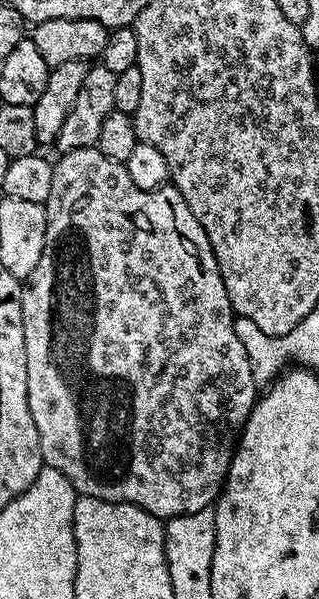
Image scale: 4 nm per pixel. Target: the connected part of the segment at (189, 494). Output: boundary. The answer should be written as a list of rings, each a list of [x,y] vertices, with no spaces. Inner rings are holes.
[[[91,146],[61,154],[58,159],[53,162],[51,196],[47,196],[47,200],[43,203],[47,216],[47,236],[43,244],[43,256],[39,256],[39,264],[35,264],[35,272],[31,272],[31,276],[24,279],[21,287],[23,344],[27,352],[27,404],[31,408],[31,420],[35,420],[35,428],[39,432],[41,461],[44,465],[63,472],[63,476],[67,476],[67,480],[71,480],[71,484],[77,489],[78,495],[86,498],[98,498],[108,502],[126,502],[132,506],[143,508],[148,514],[153,514],[162,520],[183,516],[191,512],[199,512],[200,510],[208,510],[216,503],[217,496],[221,492],[225,475],[229,472],[229,461],[233,459],[233,452],[241,433],[241,427],[249,419],[249,413],[253,411],[253,403],[259,397],[259,383],[251,372],[251,360],[247,360],[247,348],[243,348],[239,336],[235,336],[233,305],[227,296],[227,288],[223,284],[223,276],[217,267],[211,244],[207,240],[207,232],[203,232],[199,220],[195,220],[191,208],[187,208],[187,200],[183,200],[181,193],[171,184],[158,186],[156,190],[139,188],[133,183],[128,169],[122,163],[103,156],[103,152],[99,152]]]

